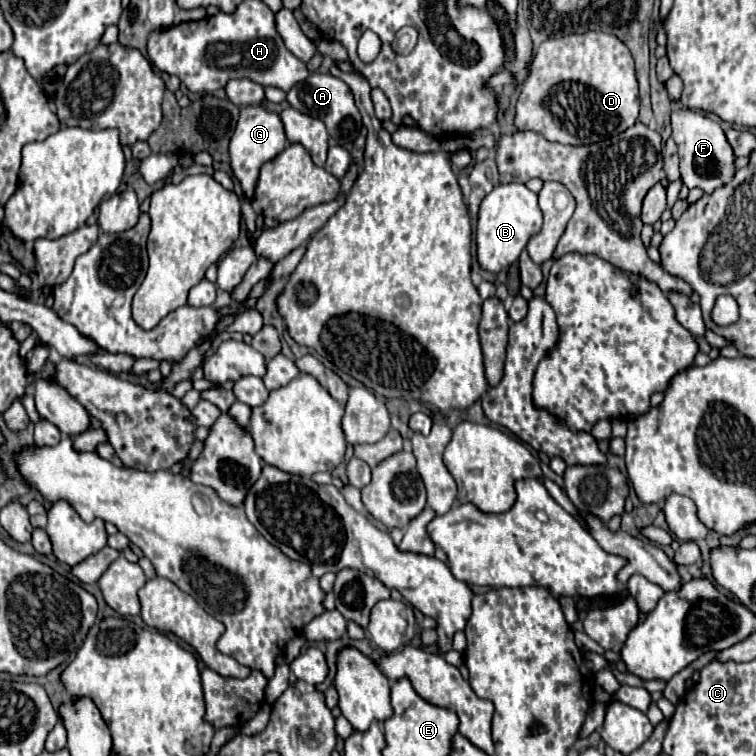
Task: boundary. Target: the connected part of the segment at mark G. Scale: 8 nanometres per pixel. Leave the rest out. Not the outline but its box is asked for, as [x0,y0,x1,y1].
[230,104,286,198]

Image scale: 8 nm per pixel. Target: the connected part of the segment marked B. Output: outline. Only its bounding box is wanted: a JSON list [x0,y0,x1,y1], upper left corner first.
[476,184,542,272]

